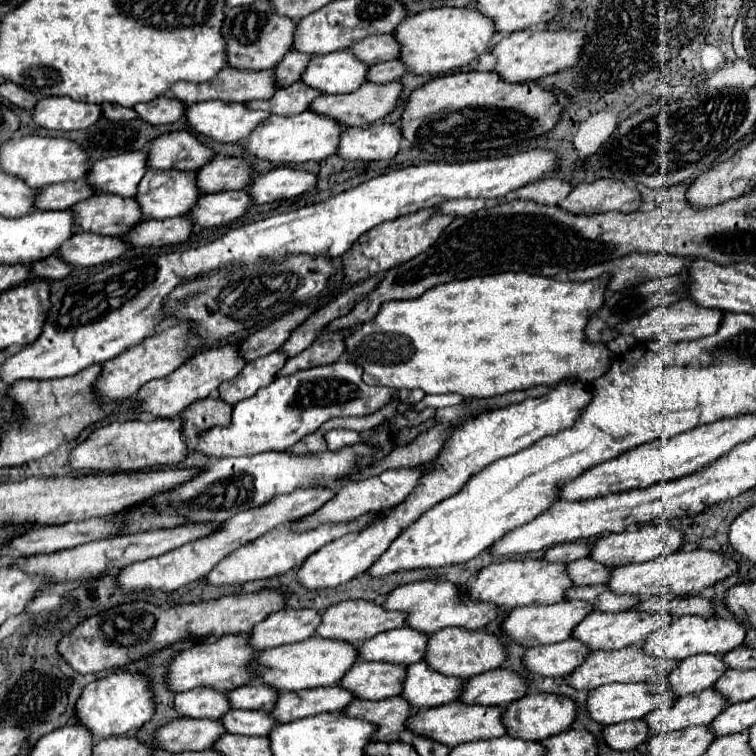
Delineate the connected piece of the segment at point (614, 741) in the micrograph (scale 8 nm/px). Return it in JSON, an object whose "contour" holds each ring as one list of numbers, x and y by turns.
{"contour":[[628,720,604,728,604,740,614,750,634,750,650,738,646,720]]}

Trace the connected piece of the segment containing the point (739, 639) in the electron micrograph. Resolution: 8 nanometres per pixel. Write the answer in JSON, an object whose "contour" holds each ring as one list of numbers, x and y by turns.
{"contour":[[680,616,668,628,660,628,652,632,640,646,644,652,656,658,672,658,684,660,694,654,726,654,736,646,742,646,746,638,746,628,738,620,724,620,724,618,700,618,700,616]]}

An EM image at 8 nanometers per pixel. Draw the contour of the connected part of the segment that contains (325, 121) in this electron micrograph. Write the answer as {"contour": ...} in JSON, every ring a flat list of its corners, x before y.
{"contour":[[304,112,298,116,270,116,252,132,252,136,244,142,244,146,262,160,270,162,286,162,286,164,300,164,308,160,324,160,334,156,340,144,340,134,344,132,344,124,338,124,332,116,318,114,318,112]]}

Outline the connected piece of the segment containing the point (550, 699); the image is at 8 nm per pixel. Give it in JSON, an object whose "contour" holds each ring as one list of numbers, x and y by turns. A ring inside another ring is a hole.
{"contour":[[544,692,528,694,528,696,512,702,504,710,502,720,504,720,510,736,540,742,540,740,546,740,550,736,562,734,572,726,572,722,576,720,576,702,568,696,558,696,558,694,544,694]]}

